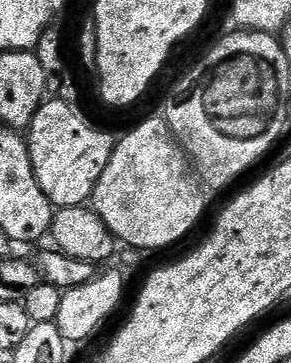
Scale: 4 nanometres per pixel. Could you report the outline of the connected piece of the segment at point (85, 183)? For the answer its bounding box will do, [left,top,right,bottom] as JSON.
[25,97,116,207]

